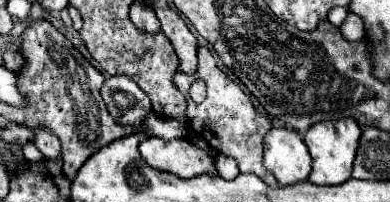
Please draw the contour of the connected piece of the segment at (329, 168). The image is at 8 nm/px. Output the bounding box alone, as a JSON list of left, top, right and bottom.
[305,119,359,185]

